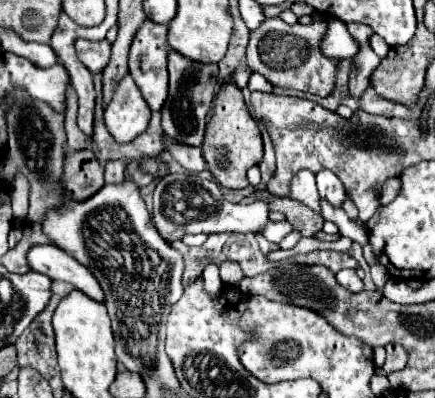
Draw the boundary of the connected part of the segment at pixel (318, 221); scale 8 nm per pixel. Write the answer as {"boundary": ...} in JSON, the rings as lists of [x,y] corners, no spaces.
{"boundary":[[[256,190],[255,196],[259,201],[267,201],[269,210],[286,214],[286,220],[302,236],[314,236],[318,230],[322,230],[324,220],[318,216],[318,212],[310,210],[306,204],[302,204],[298,200],[292,200],[292,198],[272,195],[267,190]]]}

